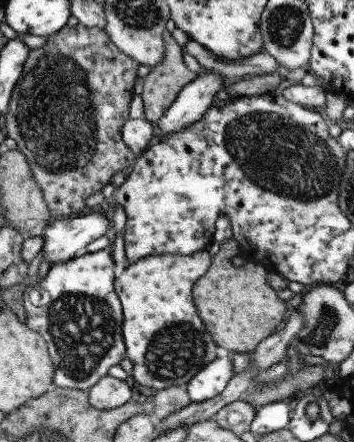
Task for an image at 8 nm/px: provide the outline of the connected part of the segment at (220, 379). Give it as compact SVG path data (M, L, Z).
M229 356L216 357L187 383L187 391L192 402L209 401L217 397L233 378L233 362Z

